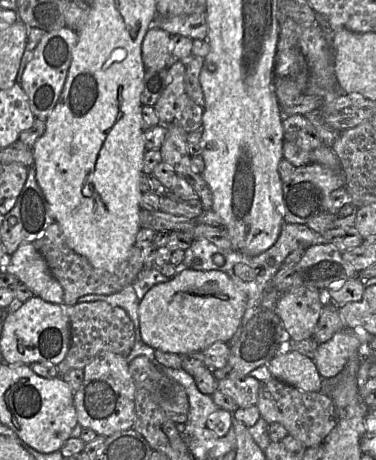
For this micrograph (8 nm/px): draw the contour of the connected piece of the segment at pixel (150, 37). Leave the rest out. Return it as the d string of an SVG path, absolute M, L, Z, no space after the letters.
M152 25L142 43L142 60L146 70L168 69L168 62L172 60L171 35Z

